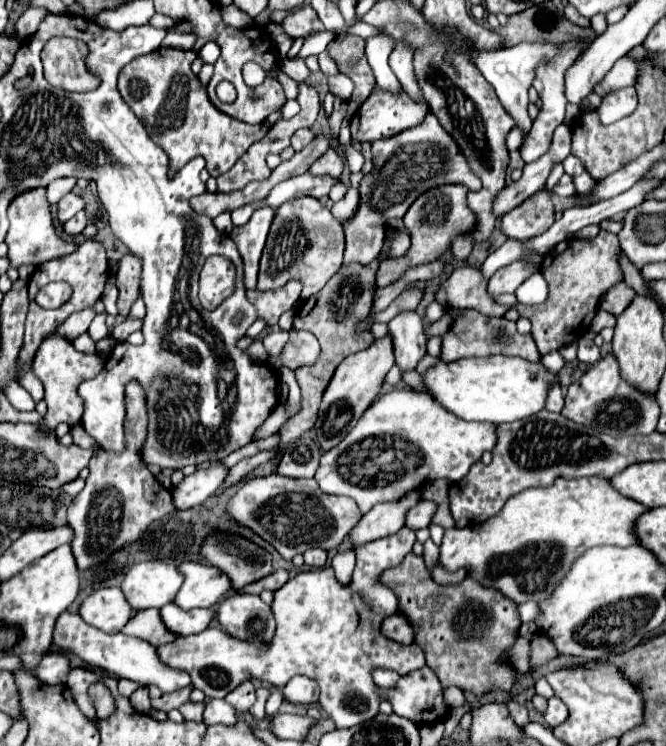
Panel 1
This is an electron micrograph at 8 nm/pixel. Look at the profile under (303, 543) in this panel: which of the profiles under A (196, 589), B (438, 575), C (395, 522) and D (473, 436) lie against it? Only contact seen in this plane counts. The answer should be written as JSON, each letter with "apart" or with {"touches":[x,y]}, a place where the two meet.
{"A":"apart","B":"apart","C":{"touches":[355,525]},"D":{"touches":[339,495]}}

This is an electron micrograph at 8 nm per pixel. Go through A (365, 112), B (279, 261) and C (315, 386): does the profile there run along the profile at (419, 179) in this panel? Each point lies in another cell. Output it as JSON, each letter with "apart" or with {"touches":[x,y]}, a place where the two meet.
{"A":{"touches":[403,131]},"B":{"touches":[344,242]},"C":{"touches":[360,263]}}

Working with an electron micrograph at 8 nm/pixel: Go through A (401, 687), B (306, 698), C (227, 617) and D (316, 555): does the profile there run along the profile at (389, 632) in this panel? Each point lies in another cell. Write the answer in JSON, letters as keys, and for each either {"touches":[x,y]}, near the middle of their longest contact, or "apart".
{"A":"apart","B":"apart","C":"apart","D":"apart"}

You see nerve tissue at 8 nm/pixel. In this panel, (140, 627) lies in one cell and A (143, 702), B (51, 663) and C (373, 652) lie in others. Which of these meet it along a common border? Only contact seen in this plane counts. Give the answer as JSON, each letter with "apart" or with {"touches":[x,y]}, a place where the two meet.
{"A":"apart","B":"apart","C":{"touches":[166,642]}}

